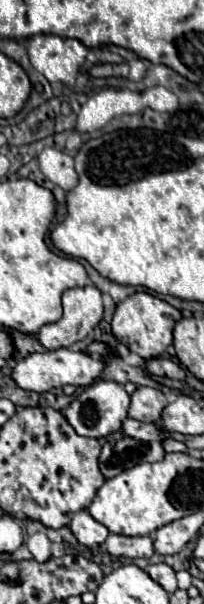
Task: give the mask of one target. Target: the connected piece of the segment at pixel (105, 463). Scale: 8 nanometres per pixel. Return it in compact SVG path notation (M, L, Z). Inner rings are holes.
M120 437L116 441L108 441L100 453L100 471L110 479L144 461L160 461L166 451L160 441L144 443L132 437Z

